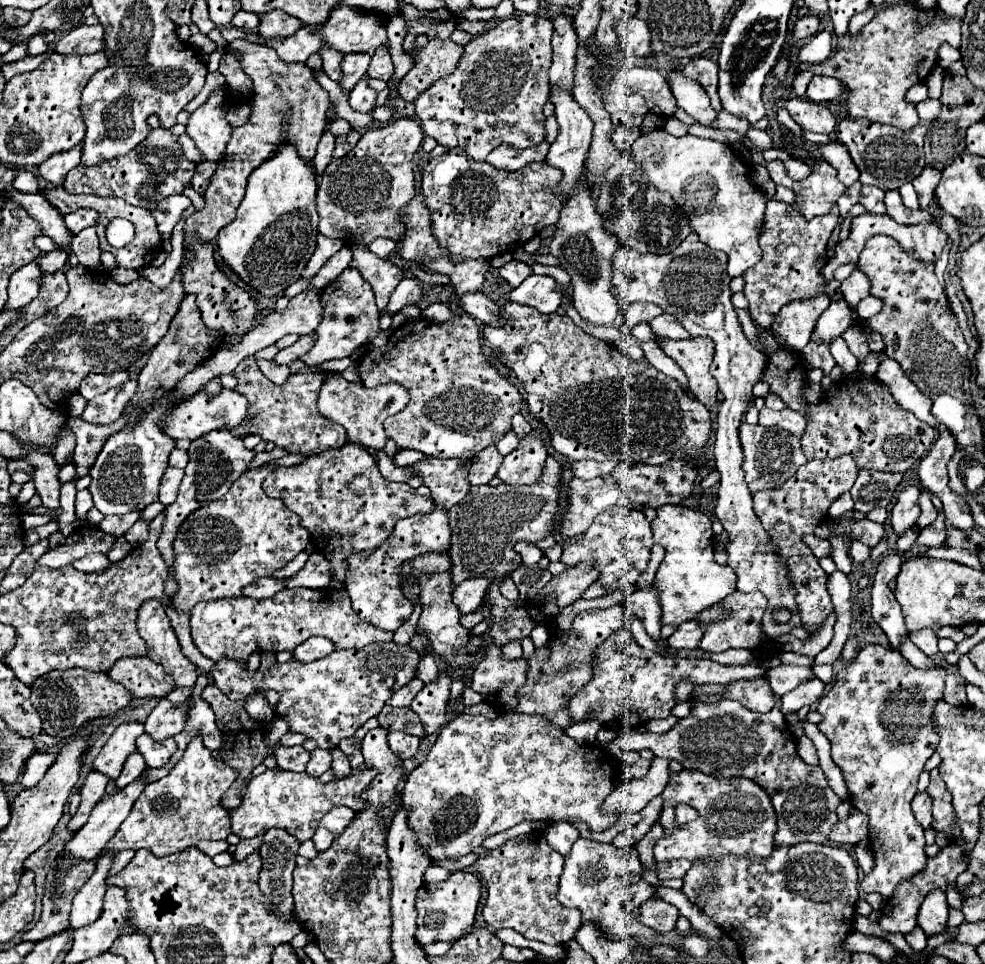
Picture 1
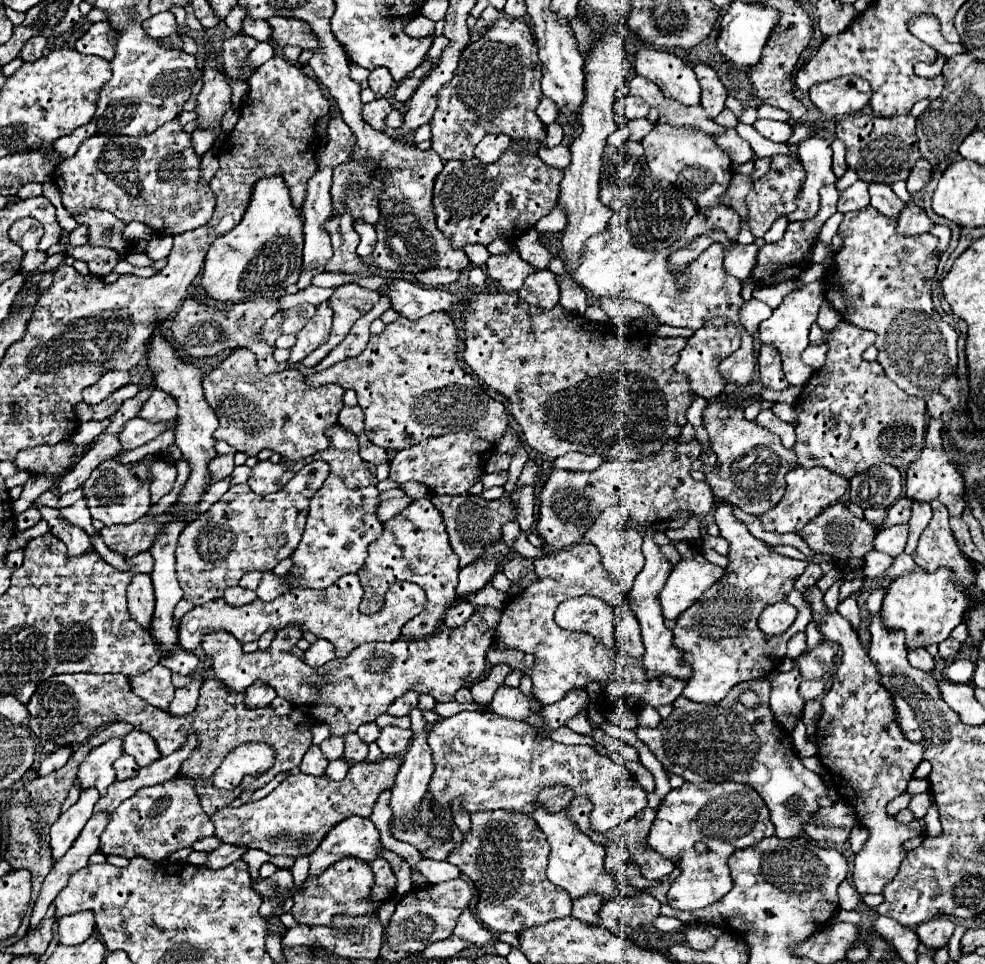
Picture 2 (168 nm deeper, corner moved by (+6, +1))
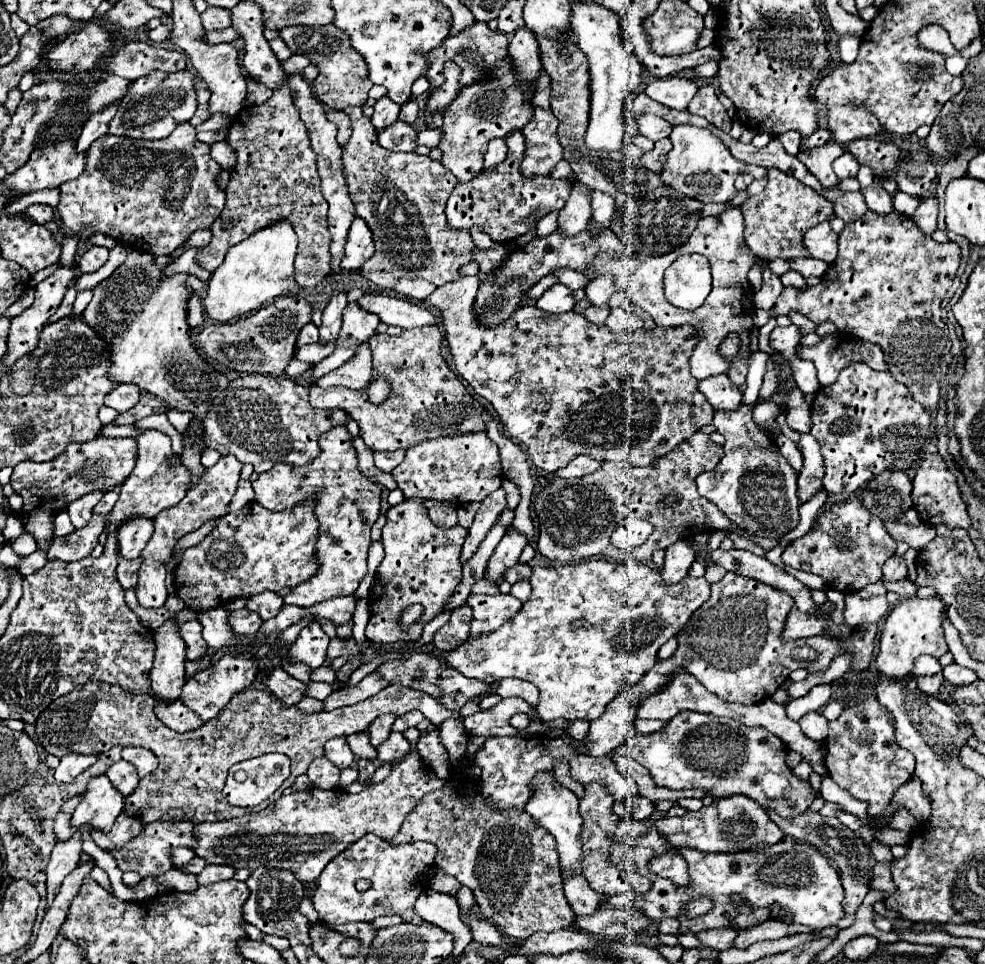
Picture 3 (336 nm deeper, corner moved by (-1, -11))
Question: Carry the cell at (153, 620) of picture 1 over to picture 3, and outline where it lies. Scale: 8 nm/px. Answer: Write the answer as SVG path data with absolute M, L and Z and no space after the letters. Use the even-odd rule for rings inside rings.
M221 456L215 466L205 470L205 476L189 488L187 496L173 508L167 508L153 520L153 536L147 542L147 546L141 552L141 568L139 568L139 584L137 584L137 598L143 608L161 608L167 600L167 588L165 588L165 564L171 560L173 546L177 540L189 532L199 530L205 522L221 518L227 514L227 508L231 504L231 498L237 490L239 482L239 472L241 472L241 462L235 456Z

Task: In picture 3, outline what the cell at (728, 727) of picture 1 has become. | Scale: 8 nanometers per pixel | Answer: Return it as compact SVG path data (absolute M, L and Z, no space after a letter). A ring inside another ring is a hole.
M681 712L667 726L653 734L635 734L629 738L629 756L651 772L657 786L669 790L701 788L715 798L735 794L757 800L773 808L779 816L791 818L803 814L815 798L809 782L799 780L785 764L785 744L765 728L747 728L731 718L717 718L701 712Z

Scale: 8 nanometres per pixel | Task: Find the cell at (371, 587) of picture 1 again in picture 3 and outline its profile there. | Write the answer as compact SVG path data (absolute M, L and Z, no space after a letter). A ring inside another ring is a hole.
M421 498L405 500L403 504L387 510L387 524L383 526L381 536L385 558L377 568L375 582L369 592L371 618L365 628L367 640L379 644L395 644L421 638L423 626L437 614L441 614L447 600L461 582L459 556L465 536L467 530L459 524L453 528L439 528L437 524L433 524L425 512ZM413 604L421 604L423 614L421 620L417 620L417 624L413 624L413 628L405 632L397 624L397 620L401 618L401 612Z

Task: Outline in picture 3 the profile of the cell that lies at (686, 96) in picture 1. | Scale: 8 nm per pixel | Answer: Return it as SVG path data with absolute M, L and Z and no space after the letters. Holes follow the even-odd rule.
M669 76L669 78L657 78L645 88L647 96L657 100L659 104L673 108L673 110L685 110L691 98L697 94L697 84L687 78Z

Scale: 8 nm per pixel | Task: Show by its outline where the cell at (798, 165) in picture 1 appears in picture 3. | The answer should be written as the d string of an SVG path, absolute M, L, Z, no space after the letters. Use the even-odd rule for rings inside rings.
M769 170L769 182L765 190L757 196L747 198L741 204L741 212L745 220L745 242L757 258L769 262L775 258L797 260L809 258L809 252L805 252L803 246L803 236L809 228L833 216L833 204L827 198L819 196L813 188L797 182L795 178L789 178L779 170Z

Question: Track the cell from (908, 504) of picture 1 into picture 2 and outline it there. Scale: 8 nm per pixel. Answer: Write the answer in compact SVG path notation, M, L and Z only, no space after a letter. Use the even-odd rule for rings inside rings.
M896 524L890 528L882 528L878 536L874 538L874 548L890 556L896 556L904 550L906 536L908 536L908 524Z

